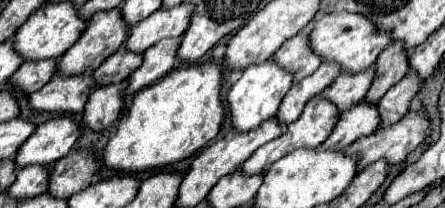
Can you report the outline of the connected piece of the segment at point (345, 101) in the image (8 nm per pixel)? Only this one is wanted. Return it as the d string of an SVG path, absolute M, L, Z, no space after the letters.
M373 68L363 70L359 74L341 74L321 94L329 102L333 102L339 112L351 110L351 106L355 106L365 98L371 80L373 80Z

